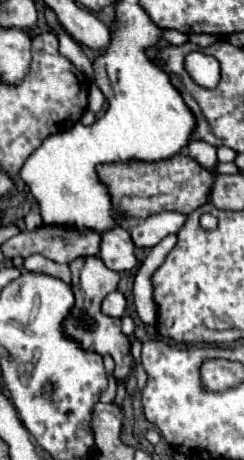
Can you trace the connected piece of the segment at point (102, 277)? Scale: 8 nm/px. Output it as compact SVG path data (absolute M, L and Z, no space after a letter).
M81 257L69 263L71 273L73 273L73 293L75 293L75 307L71 309L69 317L63 323L63 329L67 337L75 339L81 343L83 349L95 351L101 355L111 355L115 359L115 377L117 379L127 379L129 367L133 365L133 357L129 355L129 337L121 333L121 321L111 319L101 313L101 301L107 293L115 291L121 279L117 271L111 271L103 265L99 257Z

